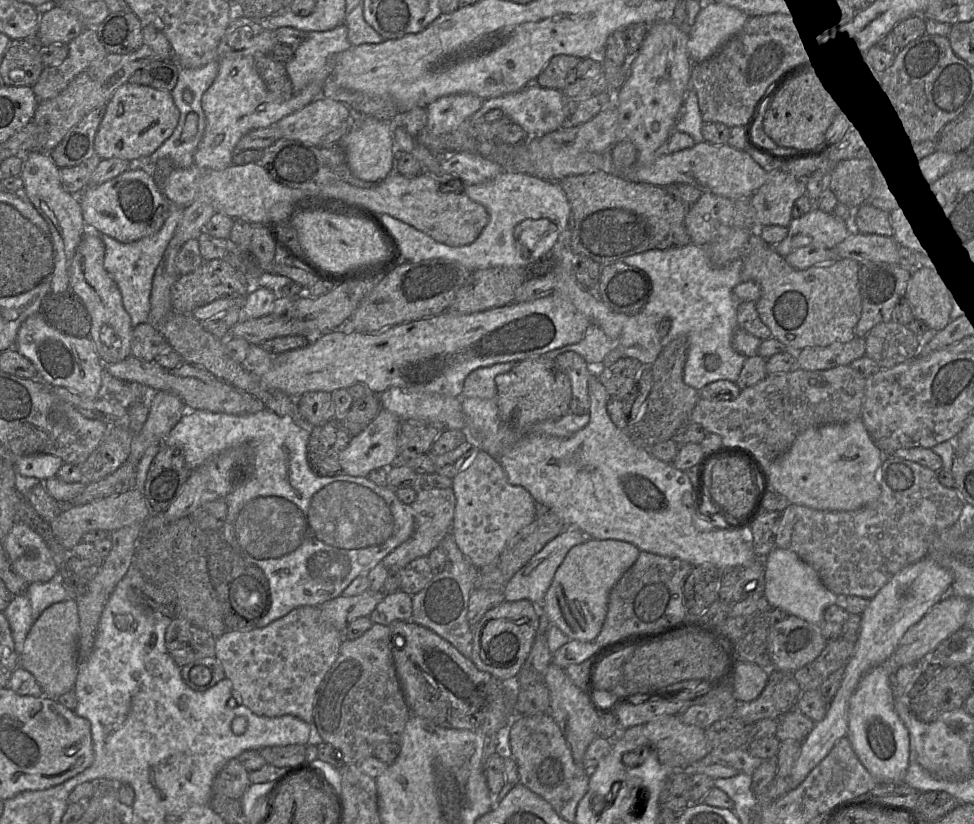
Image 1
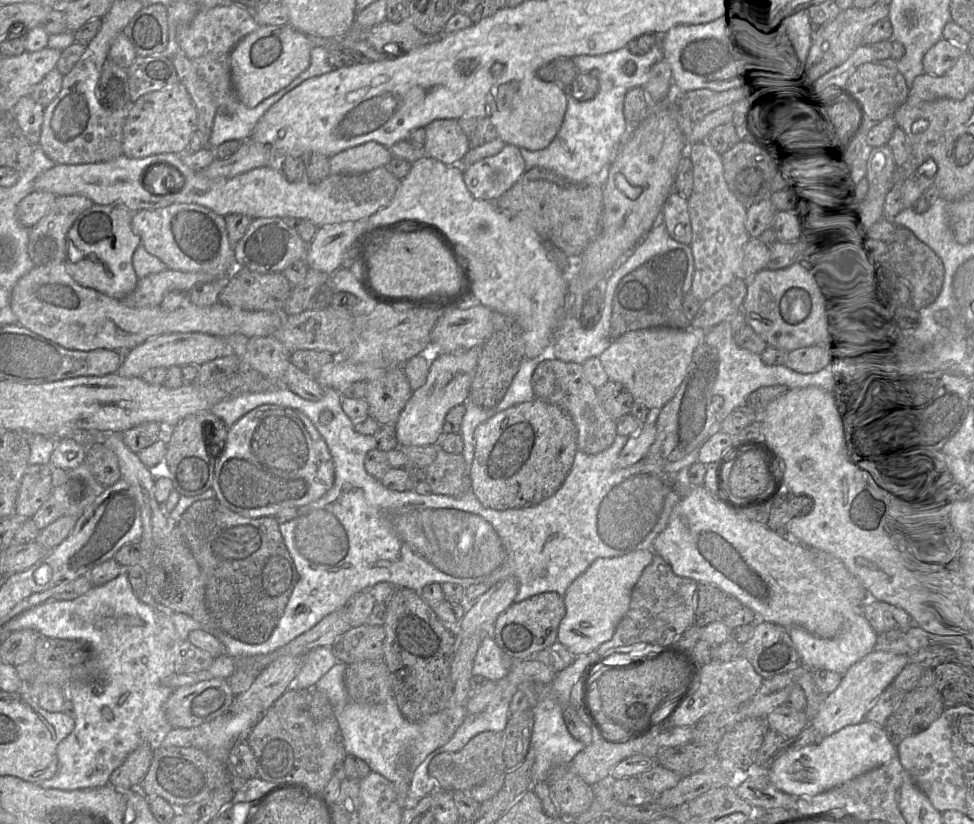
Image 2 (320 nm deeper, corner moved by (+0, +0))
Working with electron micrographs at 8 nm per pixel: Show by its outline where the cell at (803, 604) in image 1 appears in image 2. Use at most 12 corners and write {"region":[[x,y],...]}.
{"region":[[862,613],[847,631],[819,637],[787,628],[803,666],[842,676],[874,651],[877,633]]}

